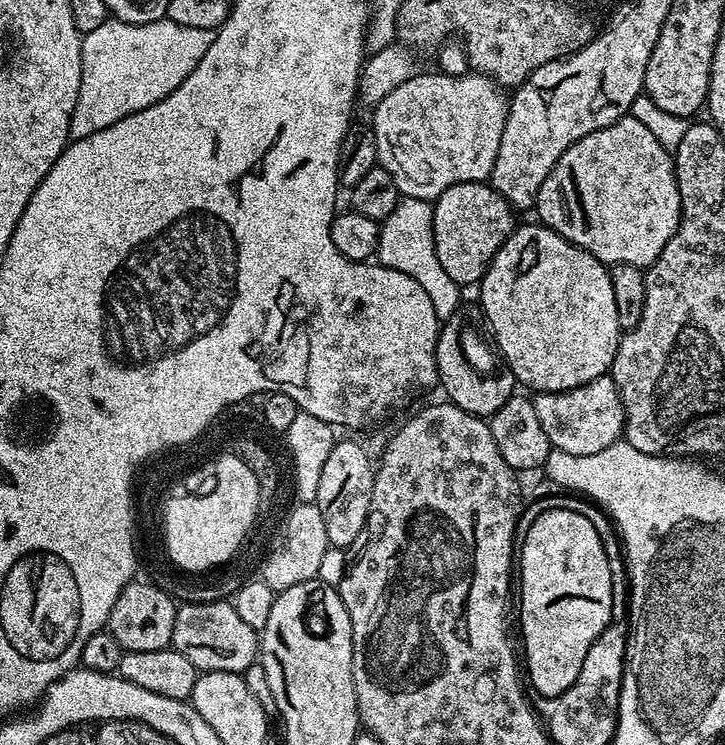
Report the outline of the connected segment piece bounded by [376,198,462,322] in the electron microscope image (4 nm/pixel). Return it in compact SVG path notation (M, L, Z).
M418 198L401 199L395 210L382 221L382 228L380 245L376 247L379 263L390 270L398 270L398 274L414 278L414 282L426 290L430 302L434 302L436 317L442 322L451 321L460 304L462 288L454 282L454 278L450 278L450 274L446 274L446 270L442 270L442 262L438 262L438 254L434 250L432 204Z

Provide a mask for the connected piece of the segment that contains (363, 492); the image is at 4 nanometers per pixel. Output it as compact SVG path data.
M337 439L326 463L322 467L322 475L319 477L318 492L315 503L322 510L322 518L326 518L326 538L333 549L347 550L354 538L366 526L366 518L370 510L370 498L372 497L372 482L374 479L374 460L368 457L368 452L360 444L352 440Z

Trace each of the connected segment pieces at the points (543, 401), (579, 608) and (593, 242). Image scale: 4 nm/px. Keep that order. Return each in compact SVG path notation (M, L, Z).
M611 375L594 378L594 382L586 382L586 386L578 386L565 392L542 392L532 400L534 414L538 414L538 423L550 438L553 449L566 454L598 454L598 450L606 450L606 446L617 443L624 434L624 407L622 398L614 386Z
M548 510L546 513L539 515L535 519L534 524L527 531L526 540L522 546L518 549L518 572L520 568L520 632L524 635L524 656L528 659L528 676L532 679L532 684L536 687L534 690L536 696L561 696L567 688L572 685L574 678L578 678L578 670L582 670L582 662L586 658L586 650L590 650L590 646L598 638L598 634L602 634L602 630L606 628L608 624L613 623L612 610L611 610L611 582L610 582L610 562L607 561L606 552L603 550L603 544L601 538L598 536L598 531L594 528L594 523L590 522L590 519L584 517L580 513L574 513L572 510Z
M631 114L594 134L586 134L554 162L554 170L546 174L542 190L538 190L535 215L539 223L553 228L571 244L577 244L604 265L629 264L648 269L662 254L662 246L674 238L680 225L680 195L676 181L674 156Z

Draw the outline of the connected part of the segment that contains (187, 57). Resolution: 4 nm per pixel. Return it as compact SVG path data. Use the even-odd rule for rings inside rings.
M108 18L102 26L82 36L82 86L70 118L69 137L81 140L138 110L154 106L166 94L178 90L182 82L202 62L214 35L211 28L178 26L167 18L149 24L127 24Z

